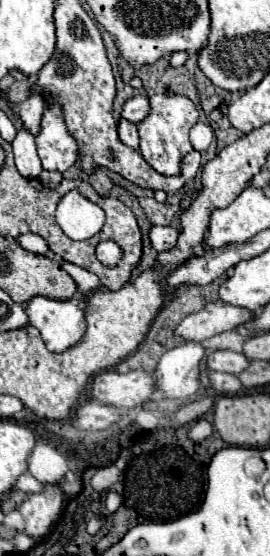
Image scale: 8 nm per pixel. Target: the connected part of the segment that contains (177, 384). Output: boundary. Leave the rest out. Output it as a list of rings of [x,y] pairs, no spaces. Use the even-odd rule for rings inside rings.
[[[190,341],[166,351],[152,373],[156,379],[156,391],[166,399],[192,397],[200,387],[198,369],[202,357],[202,345]]]

